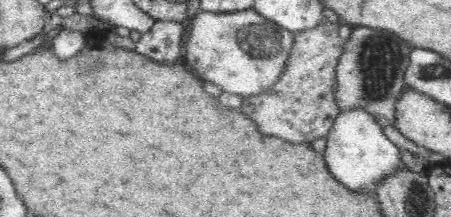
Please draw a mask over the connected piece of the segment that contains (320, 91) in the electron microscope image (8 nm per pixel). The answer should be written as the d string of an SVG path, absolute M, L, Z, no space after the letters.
M327 19L316 29L300 32L295 37L295 46L289 55L289 64L282 79L271 89L261 95L245 97L241 111L251 118L259 133L266 137L280 138L293 145L311 144L317 139L326 138L340 114L334 102L331 89L335 85L335 69L341 57L340 24L330 23Z

